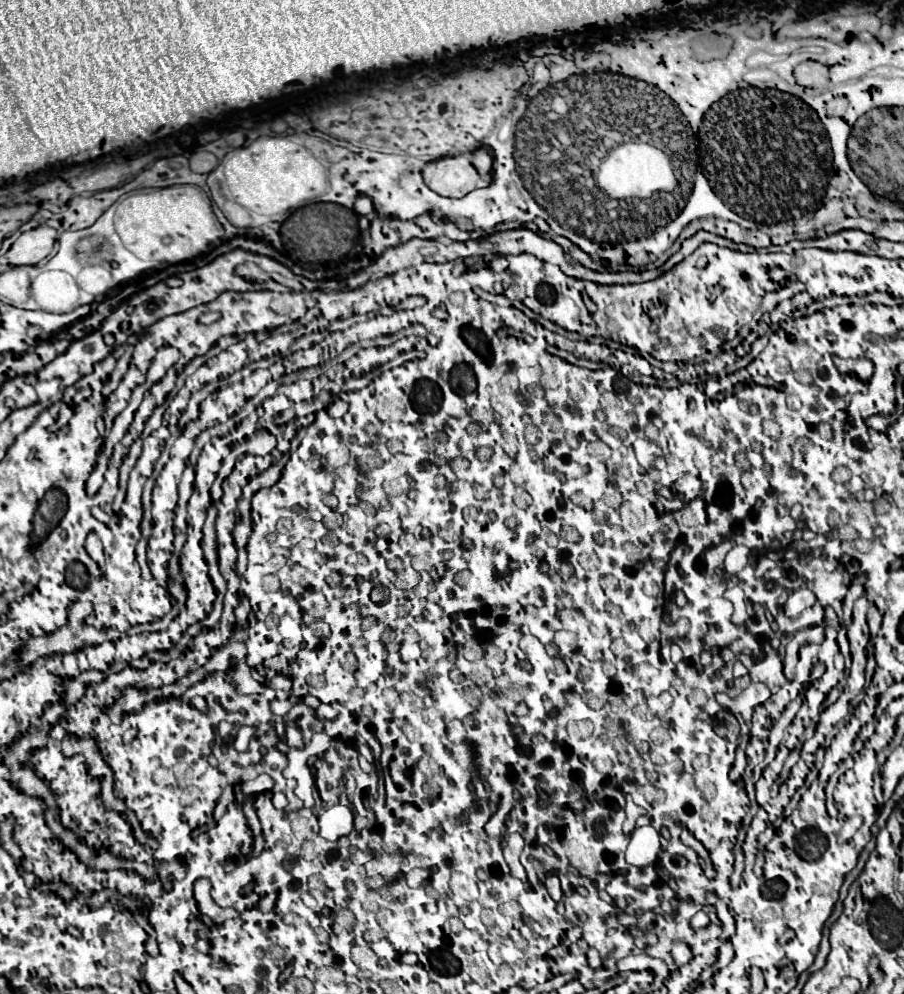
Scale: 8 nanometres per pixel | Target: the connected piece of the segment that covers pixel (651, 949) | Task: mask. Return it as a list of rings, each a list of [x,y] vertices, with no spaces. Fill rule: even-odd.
[[[659,942],[656,945],[646,947],[644,949],[644,953],[653,958],[661,959],[666,963],[669,969],[671,969],[671,967],[674,966],[674,962],[669,954],[670,949]]]

